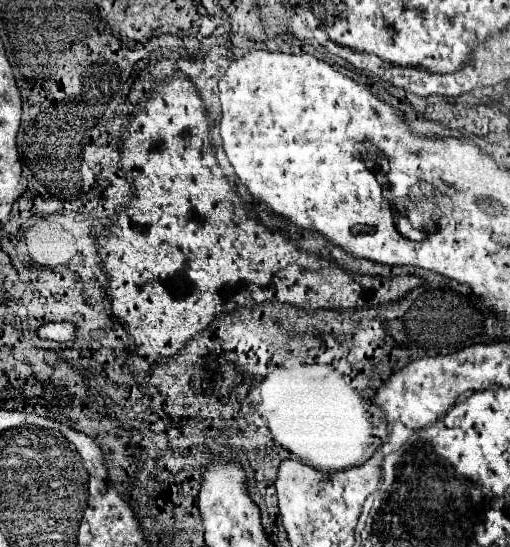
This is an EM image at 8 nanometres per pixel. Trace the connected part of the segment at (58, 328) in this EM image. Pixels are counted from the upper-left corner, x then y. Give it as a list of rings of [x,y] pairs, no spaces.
[[[47,322],[39,326],[37,336],[43,340],[55,340],[55,342],[67,342],[75,338],[75,328],[71,322]]]

